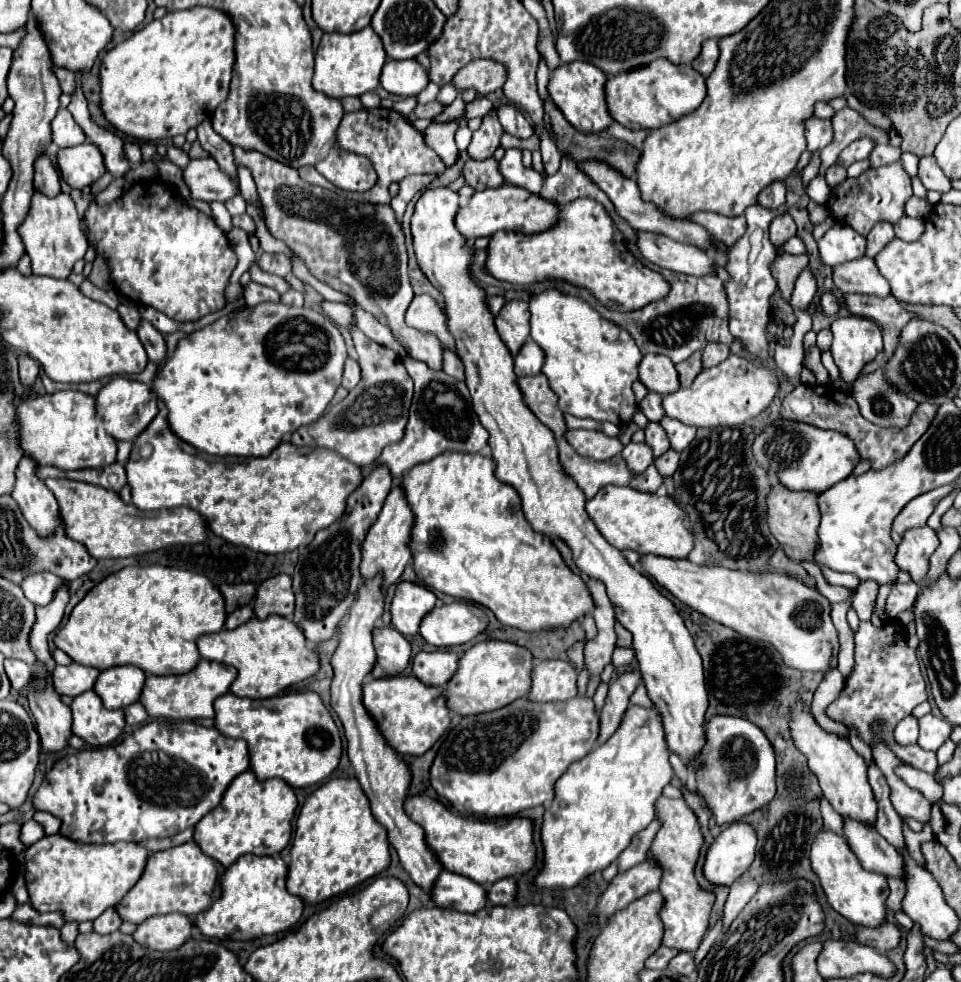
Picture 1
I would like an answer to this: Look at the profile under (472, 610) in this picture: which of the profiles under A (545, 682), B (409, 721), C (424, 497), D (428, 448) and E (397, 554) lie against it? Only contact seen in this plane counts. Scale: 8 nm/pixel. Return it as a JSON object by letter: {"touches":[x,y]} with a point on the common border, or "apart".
{"A":"apart","B":"apart","C":{"touches":[471,601]},"D":"apart","E":"apart"}

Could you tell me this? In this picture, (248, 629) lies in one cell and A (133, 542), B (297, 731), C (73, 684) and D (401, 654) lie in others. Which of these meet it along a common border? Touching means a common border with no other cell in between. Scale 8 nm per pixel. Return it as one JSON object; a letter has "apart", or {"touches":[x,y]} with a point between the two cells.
{"A":"apart","B":{"touches":[258,699]},"C":"apart","D":"apart"}

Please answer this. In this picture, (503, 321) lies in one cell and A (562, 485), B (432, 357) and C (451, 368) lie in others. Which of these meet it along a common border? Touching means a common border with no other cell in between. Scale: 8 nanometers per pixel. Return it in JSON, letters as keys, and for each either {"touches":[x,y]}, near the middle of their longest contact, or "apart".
{"A":{"touches":[501,338]},"B":"apart","C":"apart"}

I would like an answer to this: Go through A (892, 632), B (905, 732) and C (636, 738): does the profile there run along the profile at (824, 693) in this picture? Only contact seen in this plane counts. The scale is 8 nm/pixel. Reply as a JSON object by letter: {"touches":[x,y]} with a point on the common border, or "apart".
{"A":{"touches":[831,702]},"B":"apart","C":"apart"}

